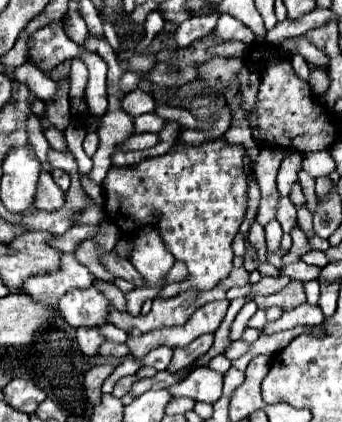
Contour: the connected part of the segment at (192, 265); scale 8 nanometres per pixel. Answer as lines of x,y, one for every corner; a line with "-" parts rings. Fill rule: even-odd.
225,140
209,142
201,148
187,148
183,144
175,144
167,154
157,158
147,158
135,168
111,168
107,178
103,180
105,188
105,210
107,216
119,226
119,230
127,236
129,226
135,230
137,226
153,224
167,250
187,266
187,278
181,282
167,284
161,292
161,298
171,298
187,288
209,290
219,280
227,278
233,268
233,250
231,242
239,232
241,220
245,216
247,202
247,186
243,174
243,146
229,146

